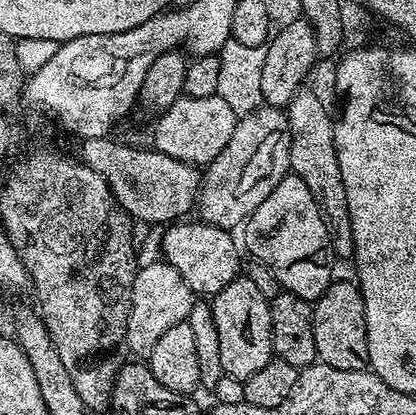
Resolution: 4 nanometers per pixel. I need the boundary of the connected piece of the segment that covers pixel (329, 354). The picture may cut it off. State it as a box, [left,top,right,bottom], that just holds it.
[313,279,369,372]

